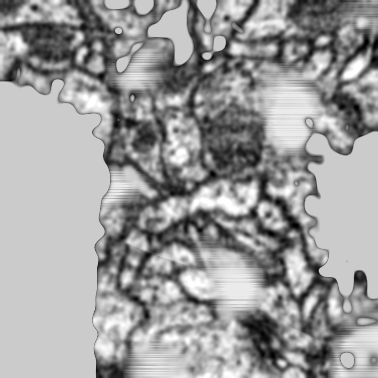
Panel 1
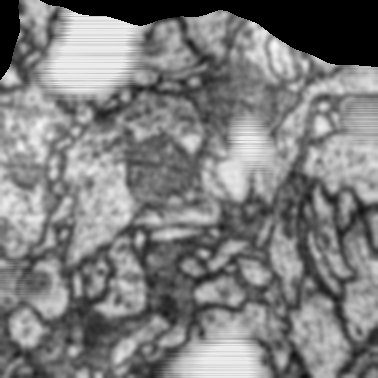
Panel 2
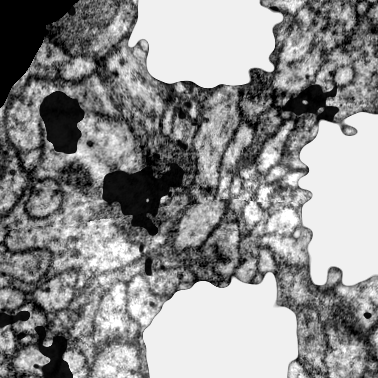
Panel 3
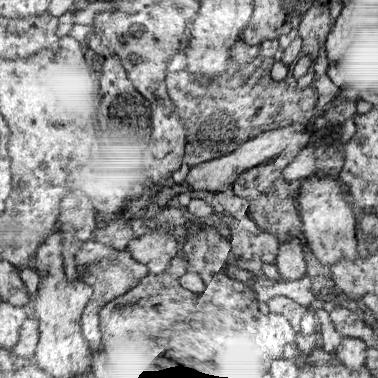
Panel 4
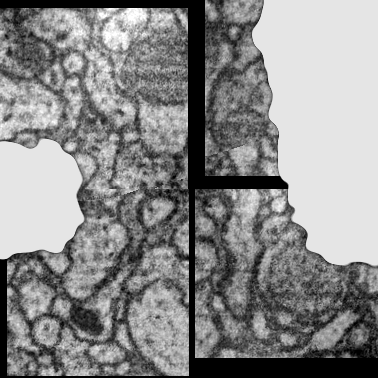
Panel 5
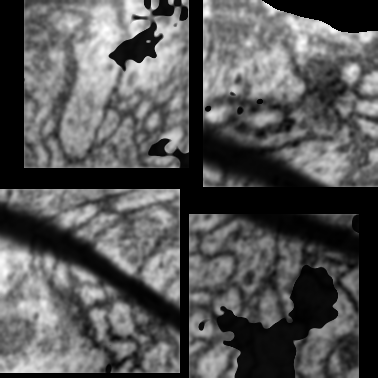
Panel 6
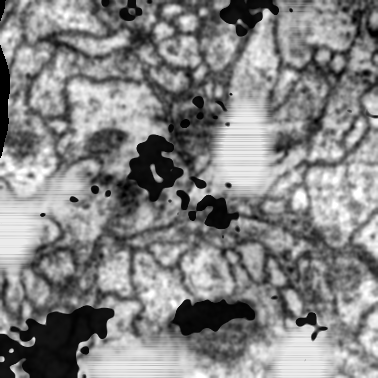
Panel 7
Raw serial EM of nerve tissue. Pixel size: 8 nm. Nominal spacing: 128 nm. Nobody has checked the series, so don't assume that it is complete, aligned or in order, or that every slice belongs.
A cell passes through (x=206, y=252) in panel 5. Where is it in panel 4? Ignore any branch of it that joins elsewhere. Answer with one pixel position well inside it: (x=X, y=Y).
(x=114, y=276)

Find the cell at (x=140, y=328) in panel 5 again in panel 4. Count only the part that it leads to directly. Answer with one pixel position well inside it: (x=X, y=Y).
(x=164, y=333)

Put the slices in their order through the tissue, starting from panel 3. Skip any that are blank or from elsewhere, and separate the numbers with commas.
3, 7, 6, 4, 1, 2, 5

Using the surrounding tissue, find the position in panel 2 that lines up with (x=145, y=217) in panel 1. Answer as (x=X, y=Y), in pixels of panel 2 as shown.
(x=261, y=273)

